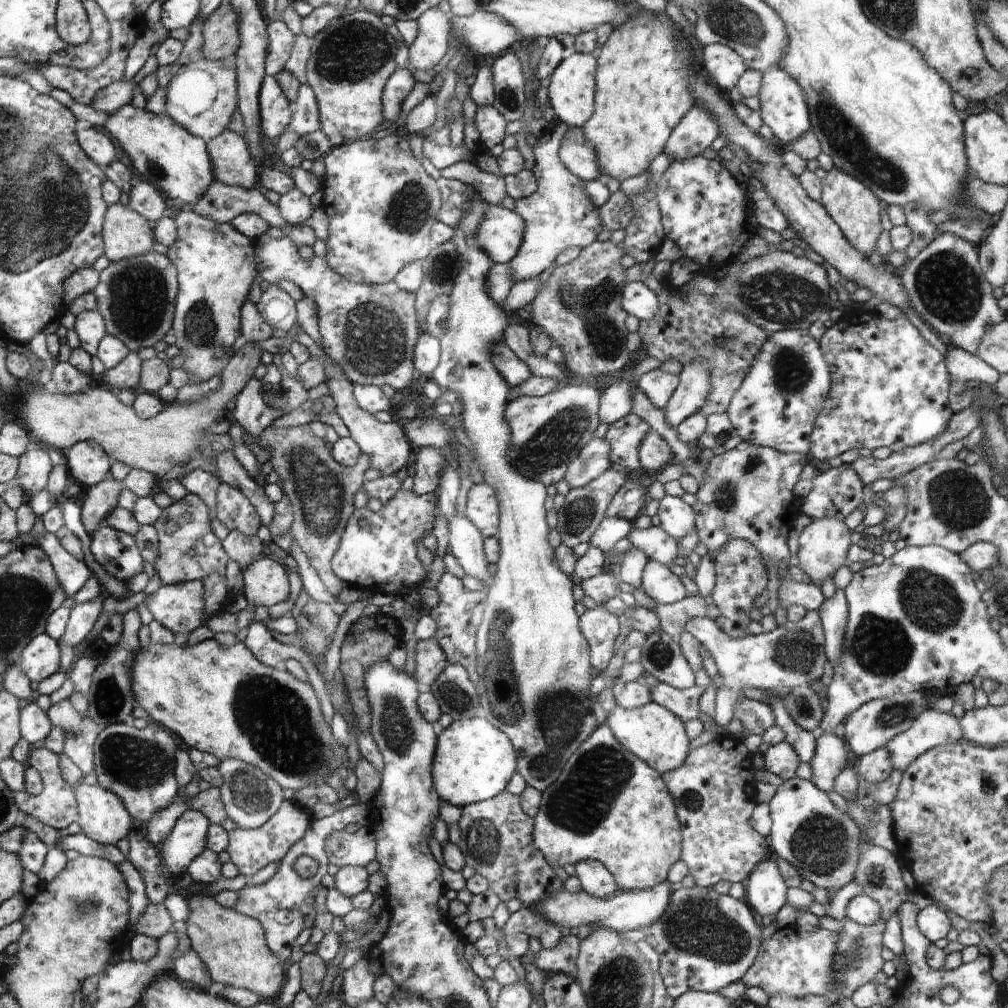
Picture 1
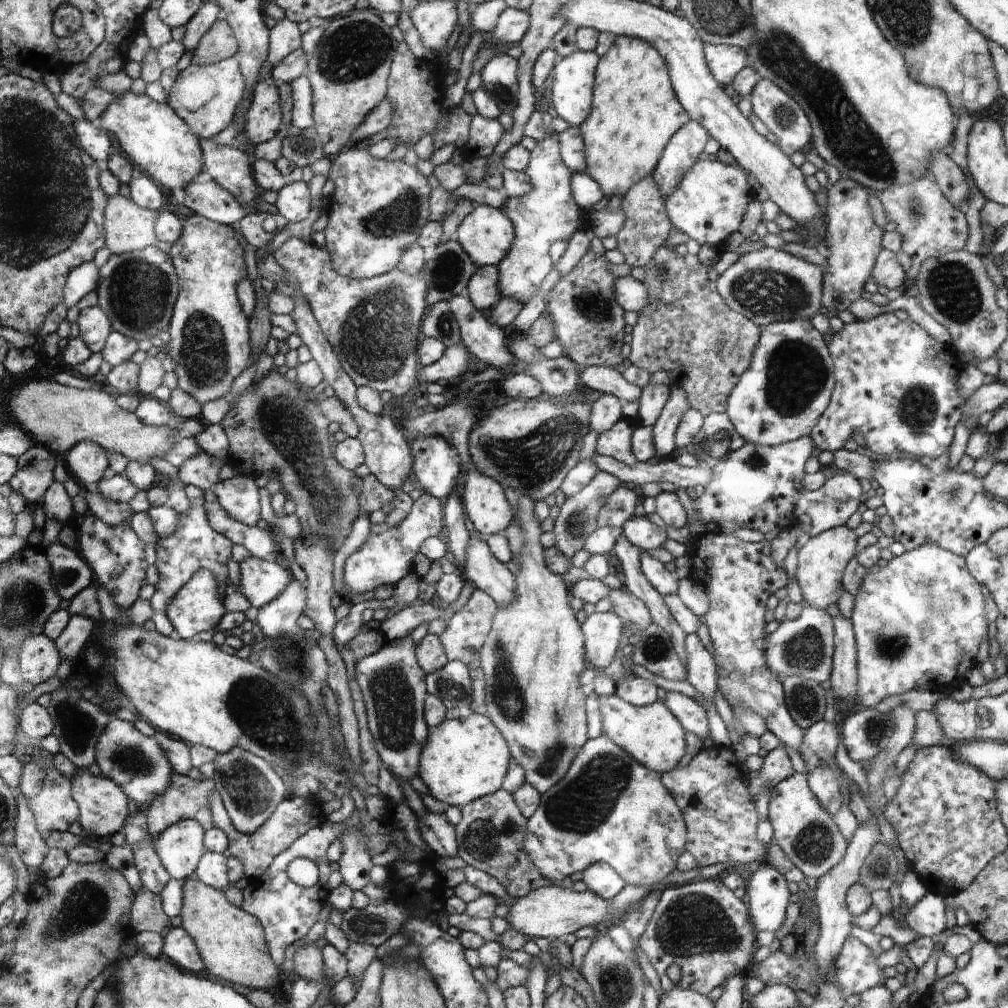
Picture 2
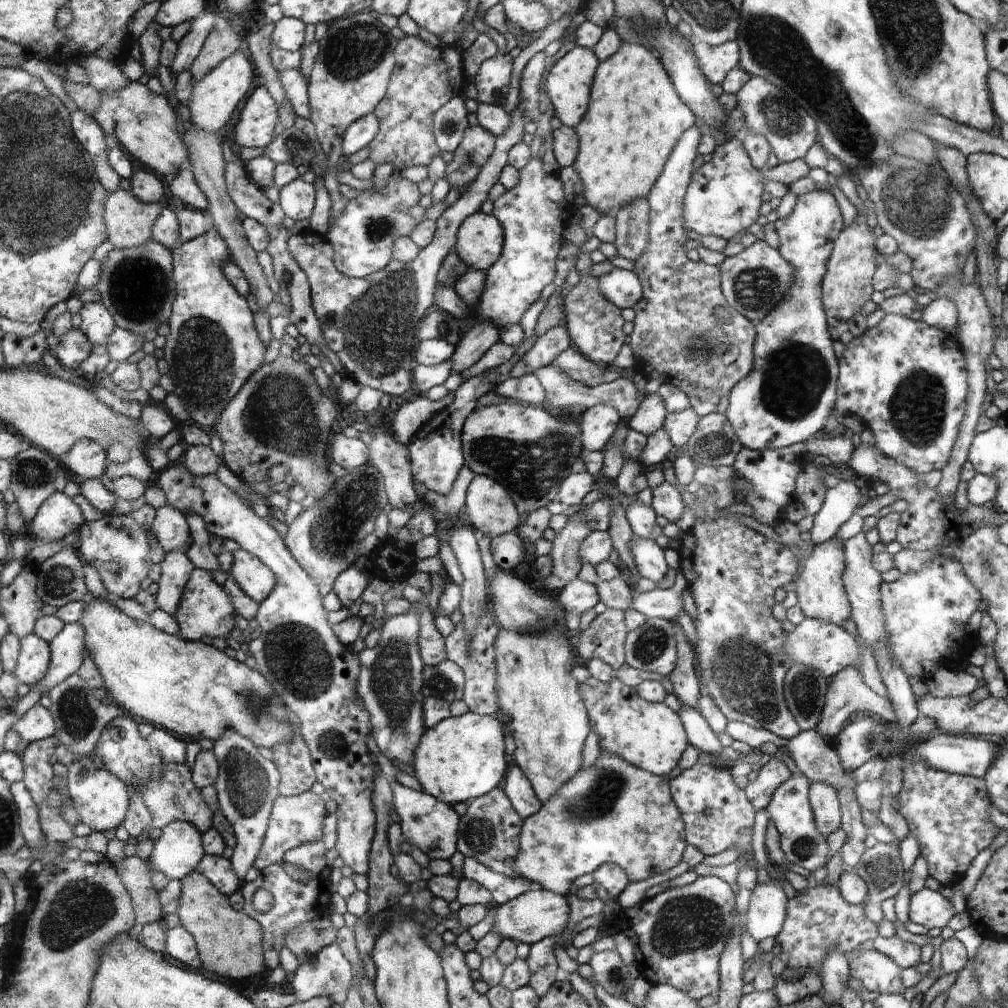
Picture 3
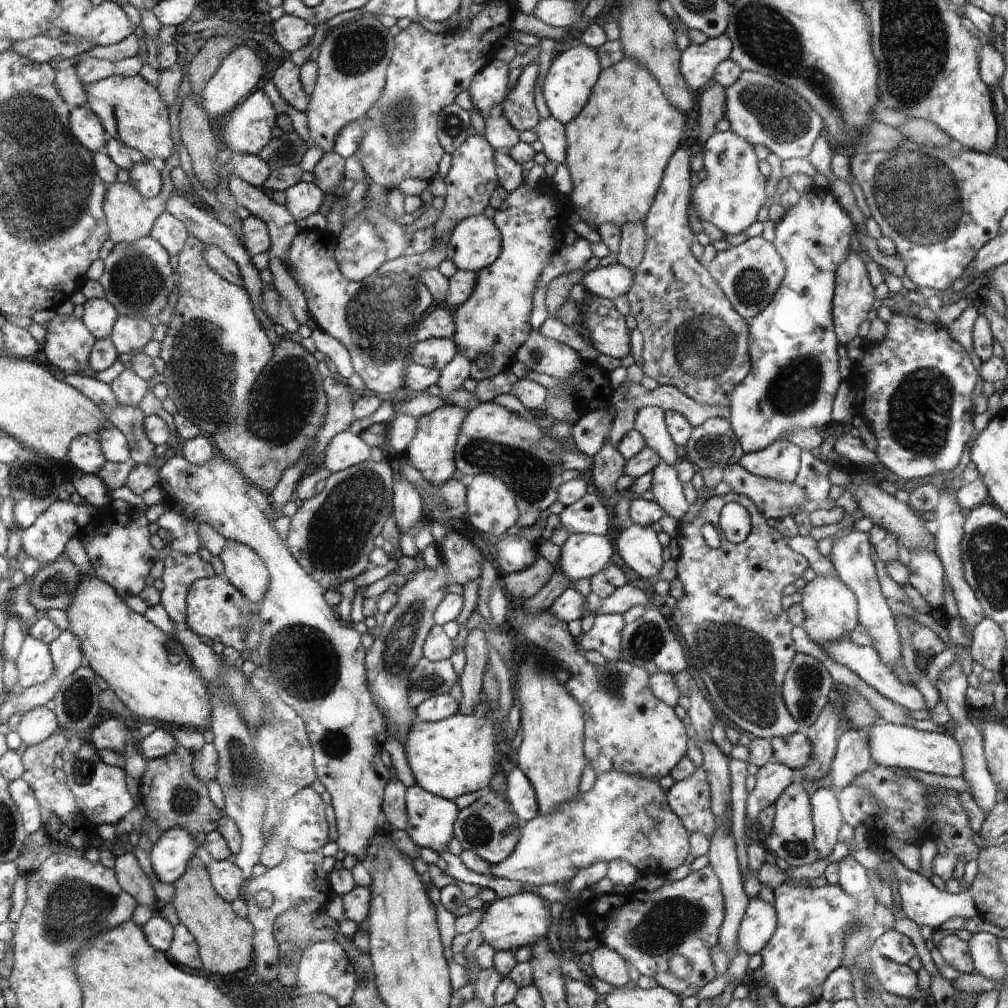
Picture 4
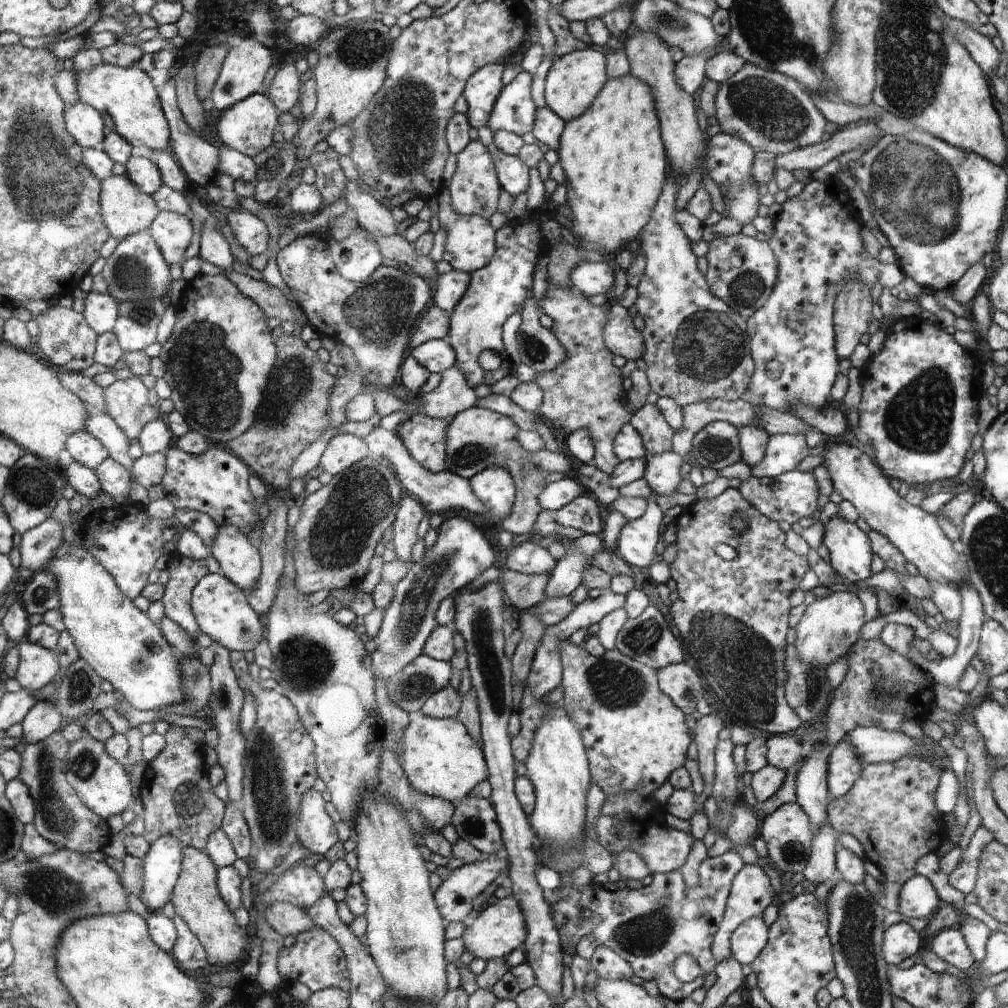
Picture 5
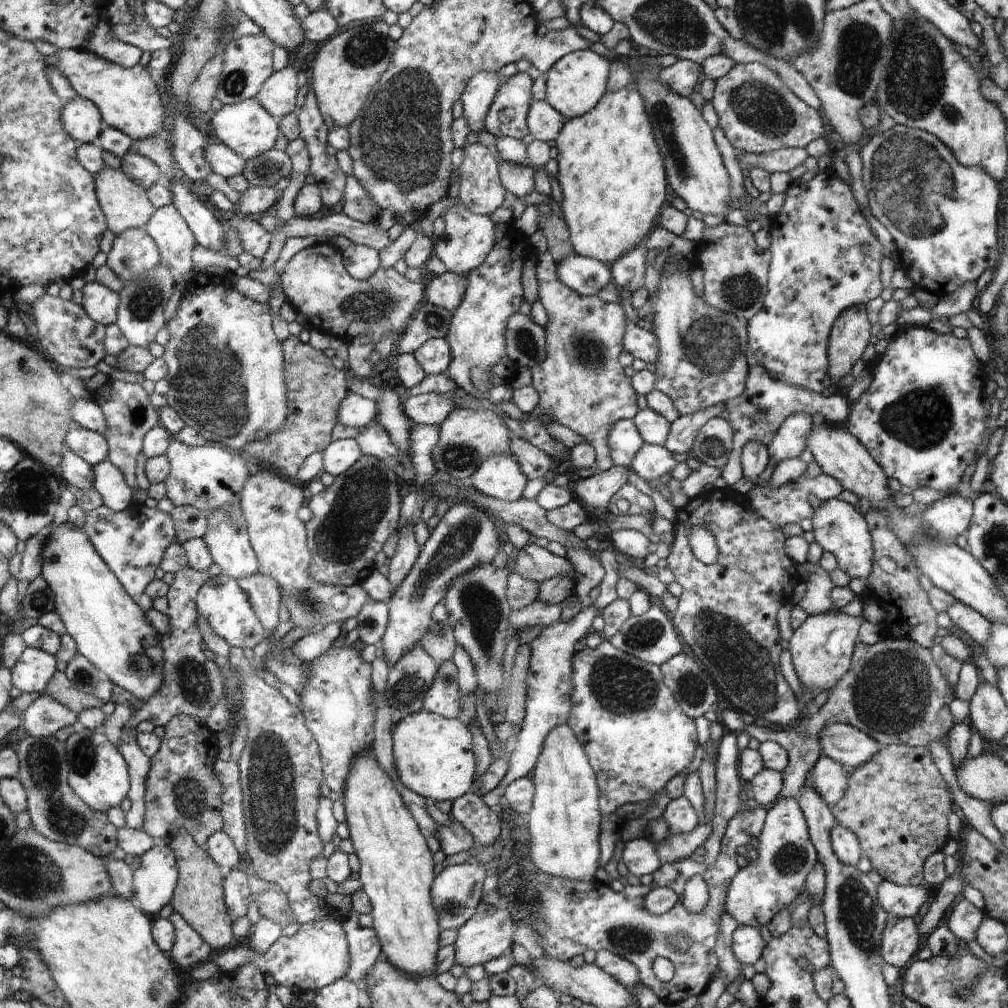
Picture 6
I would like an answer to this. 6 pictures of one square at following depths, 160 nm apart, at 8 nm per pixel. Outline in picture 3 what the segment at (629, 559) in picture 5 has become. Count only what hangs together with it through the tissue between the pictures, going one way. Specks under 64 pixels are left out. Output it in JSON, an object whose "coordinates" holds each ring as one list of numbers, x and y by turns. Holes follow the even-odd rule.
{"coordinates":[[634,537,631,540,631,553,640,577,662,584,669,567,664,559,664,549,652,539]]}

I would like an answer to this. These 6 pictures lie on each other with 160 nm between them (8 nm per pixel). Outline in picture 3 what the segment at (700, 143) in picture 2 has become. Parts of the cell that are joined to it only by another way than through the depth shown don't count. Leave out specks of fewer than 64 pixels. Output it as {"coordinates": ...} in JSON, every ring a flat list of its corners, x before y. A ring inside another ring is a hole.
{"coordinates":[[697,127,684,131,682,138,675,144,658,182,647,196,649,204,649,239,642,254,635,260,633,271,642,281,643,296,635,304,634,329,630,346,635,358,634,370,641,372,647,379,659,378,662,382,672,382,684,391,691,408,698,418,710,413,725,414,729,394,734,384,754,370,754,348,757,332,753,321,749,321,736,308,731,307,722,289,721,270,702,260,694,262,686,256,686,230,683,215,684,199,691,184,692,162,696,158,696,148,700,142]]}

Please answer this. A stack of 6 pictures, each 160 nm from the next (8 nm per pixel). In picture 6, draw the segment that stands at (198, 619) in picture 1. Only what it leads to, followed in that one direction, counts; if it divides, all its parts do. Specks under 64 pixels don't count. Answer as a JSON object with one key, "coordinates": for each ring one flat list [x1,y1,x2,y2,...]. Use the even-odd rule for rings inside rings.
{"coordinates":[[220,573,207,581,199,589,198,593,198,612,202,616,210,630,222,638,229,647,254,649,263,642,268,632,263,628,262,622,256,617,254,608,250,604,250,598,240,589,239,582,234,578]]}

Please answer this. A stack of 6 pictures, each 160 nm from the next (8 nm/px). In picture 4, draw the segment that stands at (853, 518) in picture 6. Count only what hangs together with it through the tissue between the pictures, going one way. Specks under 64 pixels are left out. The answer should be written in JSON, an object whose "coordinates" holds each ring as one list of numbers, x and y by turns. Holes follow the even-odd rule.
{"coordinates":[[854,528,840,535,832,545,830,560,834,564,838,578,858,597,859,624,868,628,873,638,872,646,881,656,884,664,894,671,894,667,902,663,901,640,896,631,894,614,886,603,887,598,882,594,878,577,876,577,874,562,870,557,870,547,869,533,863,533]]}

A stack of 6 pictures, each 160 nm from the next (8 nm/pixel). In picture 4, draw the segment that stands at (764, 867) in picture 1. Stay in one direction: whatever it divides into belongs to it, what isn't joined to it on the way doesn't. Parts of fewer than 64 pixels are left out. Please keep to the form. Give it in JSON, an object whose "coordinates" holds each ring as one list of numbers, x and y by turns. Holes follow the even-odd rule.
{"coordinates":[[760,897,750,899,738,929,738,954,745,952,751,956,762,951,775,934,777,924,778,916,774,906,762,901]]}

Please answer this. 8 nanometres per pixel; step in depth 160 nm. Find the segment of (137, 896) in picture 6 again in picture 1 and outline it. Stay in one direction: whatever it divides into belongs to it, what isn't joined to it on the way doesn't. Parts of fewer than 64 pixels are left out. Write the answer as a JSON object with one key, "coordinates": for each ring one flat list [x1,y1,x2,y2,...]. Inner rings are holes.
{"coordinates":[[186,811,175,824,159,852,172,879,186,872,190,863,207,849,207,831,211,823,200,811]]}

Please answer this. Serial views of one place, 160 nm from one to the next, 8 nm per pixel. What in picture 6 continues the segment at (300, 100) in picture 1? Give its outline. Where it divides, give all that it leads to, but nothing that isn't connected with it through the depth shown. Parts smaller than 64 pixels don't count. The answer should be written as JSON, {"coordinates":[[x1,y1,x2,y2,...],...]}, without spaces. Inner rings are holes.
{"coordinates":[[292,66,275,72,255,98,275,119,297,112,297,73]]}

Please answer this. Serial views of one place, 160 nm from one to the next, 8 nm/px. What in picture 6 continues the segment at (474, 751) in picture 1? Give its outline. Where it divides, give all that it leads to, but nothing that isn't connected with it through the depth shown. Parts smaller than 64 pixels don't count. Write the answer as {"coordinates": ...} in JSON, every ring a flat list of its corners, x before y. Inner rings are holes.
{"coordinates":[[421,710,403,718,397,716,391,736,398,780,408,790,435,804,443,801,453,803,468,794,476,774,473,736,459,719,446,719]]}

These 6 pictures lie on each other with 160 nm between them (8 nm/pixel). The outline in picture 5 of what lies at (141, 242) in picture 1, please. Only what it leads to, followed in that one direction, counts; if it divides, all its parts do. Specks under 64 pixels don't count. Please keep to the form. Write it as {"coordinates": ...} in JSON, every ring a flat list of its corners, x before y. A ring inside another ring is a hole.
{"coordinates":[[113,174,103,181,103,213,112,237,123,241,127,236,146,231,157,218,159,211,155,197,145,193,126,174]]}

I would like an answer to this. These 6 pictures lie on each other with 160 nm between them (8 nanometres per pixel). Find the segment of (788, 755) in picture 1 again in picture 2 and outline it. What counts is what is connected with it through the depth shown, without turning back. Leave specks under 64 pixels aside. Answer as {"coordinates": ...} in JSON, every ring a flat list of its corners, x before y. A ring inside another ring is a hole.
{"coordinates":[[777,746,763,758,762,768,752,777,750,784,750,793,757,799,770,792,774,787,782,783,784,779,794,775,790,758,784,750,784,746]]}

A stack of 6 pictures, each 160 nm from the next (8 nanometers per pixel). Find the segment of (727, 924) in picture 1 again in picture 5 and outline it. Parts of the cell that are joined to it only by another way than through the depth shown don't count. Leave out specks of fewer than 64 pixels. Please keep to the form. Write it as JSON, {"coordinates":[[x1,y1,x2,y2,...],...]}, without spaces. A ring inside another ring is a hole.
{"coordinates":[[729,849,727,852,723,853,717,857,708,857,703,859,698,867,699,872,699,885,694,888,688,888,688,884,683,879,683,873,680,872,680,869,667,873,656,873,653,875,653,881,649,886,642,887,640,889,630,889,629,887,622,885,619,890,609,891,604,889,603,885,597,884,588,884,582,885,581,887,575,887,575,884,572,881,561,881,560,886,553,891,553,897,551,898,552,908,554,911,554,920,556,920,556,928,558,928,558,932,564,932,563,934,563,943,565,949,572,949,576,946,582,936,586,936,586,934,594,934,595,946,604,945,605,947,611,948,615,953,619,953,620,956,624,956,624,960,628,961,628,964,631,964,632,968,635,968,636,976,642,978,642,980,654,980,657,982,657,988,662,997,669,998,673,1000,673,1002,678,1003,678,998,687,999,690,997,690,994,696,990,696,988,700,988,702,984,704,984,704,975,707,972,712,972,714,970,714,966,716,966,716,959,714,953,711,951,711,944,714,942,714,938,716,934,718,934,719,924,723,920,724,914,726,914,726,906,727,900,730,898,731,894,731,884,735,880,735,876,740,874,742,870,745,868,745,864,740,857,740,853,738,853,737,849],[568,892,580,892,580,900,578,900,578,908,576,908,576,912,568,918],[678,955,690,955,697,963,698,966,703,970,704,974,702,977,696,977,692,982,680,984,678,986,678,992,676,992,676,982,678,982,678,978,674,976,673,964,675,960,678,958]]}

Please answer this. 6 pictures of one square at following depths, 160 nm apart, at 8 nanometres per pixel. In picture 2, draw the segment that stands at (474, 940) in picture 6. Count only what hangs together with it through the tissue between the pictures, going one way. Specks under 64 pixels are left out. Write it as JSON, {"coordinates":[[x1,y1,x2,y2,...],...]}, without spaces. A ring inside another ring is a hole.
{"coordinates":[[552,884,537,888,525,897,510,901,506,918,510,926,523,934,524,938,542,937,550,942,556,942,560,936,574,934,579,928,595,927,607,920,612,922,608,914,609,902,590,889,579,893,560,884]]}

